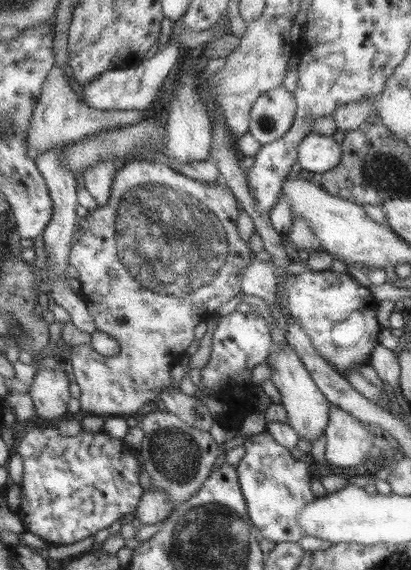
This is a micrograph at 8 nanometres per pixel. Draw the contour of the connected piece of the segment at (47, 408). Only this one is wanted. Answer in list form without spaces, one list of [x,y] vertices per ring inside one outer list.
[[[57,362],[55,370],[39,370],[30,384],[29,394],[35,414],[47,421],[65,416],[72,399],[69,393],[70,378],[61,365]]]

